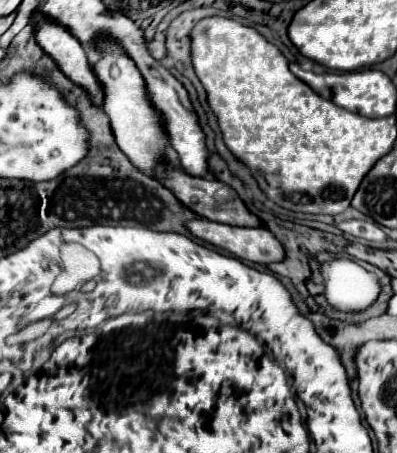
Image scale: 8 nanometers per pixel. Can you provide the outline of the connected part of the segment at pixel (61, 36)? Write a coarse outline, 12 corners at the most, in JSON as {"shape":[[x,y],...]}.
{"shape":[[43,17],[35,39],[69,79],[101,105],[101,85],[83,45]]}

